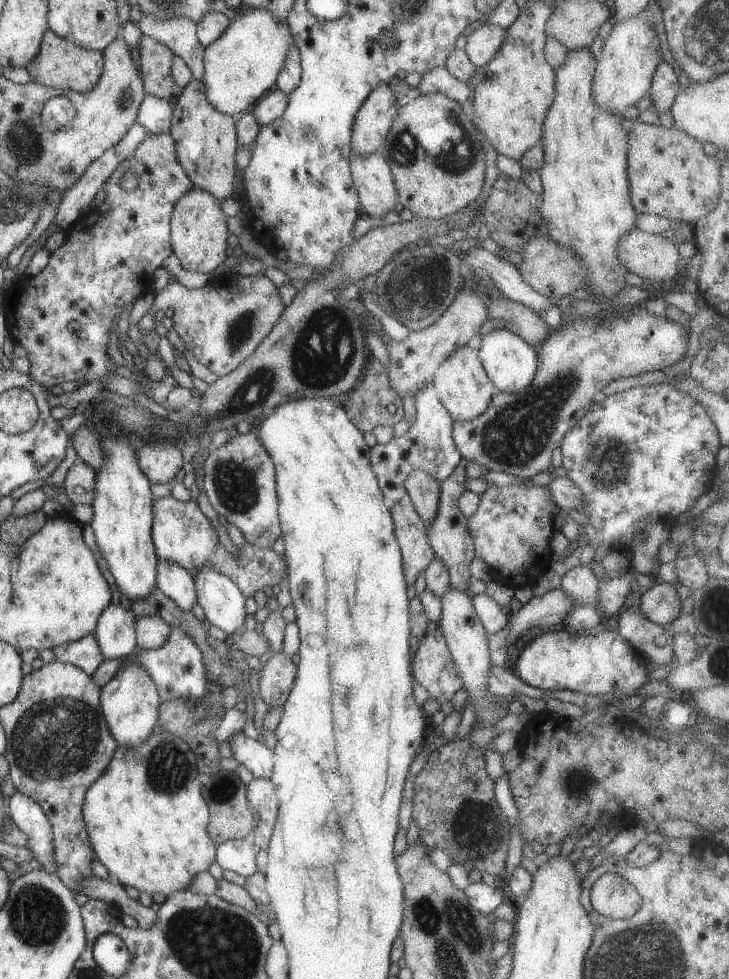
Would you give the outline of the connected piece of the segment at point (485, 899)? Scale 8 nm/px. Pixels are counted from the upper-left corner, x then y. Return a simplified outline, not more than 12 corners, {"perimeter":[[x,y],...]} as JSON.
{"perimeter":[[483,881],[464,888],[468,903],[490,917],[508,895]]}

